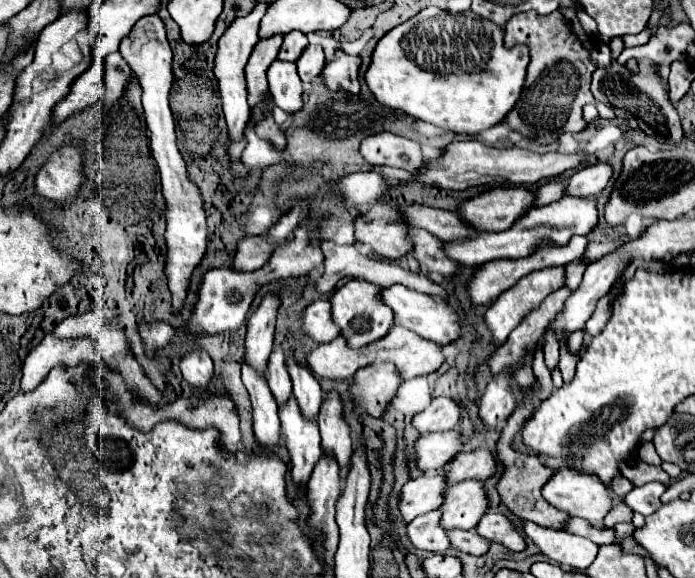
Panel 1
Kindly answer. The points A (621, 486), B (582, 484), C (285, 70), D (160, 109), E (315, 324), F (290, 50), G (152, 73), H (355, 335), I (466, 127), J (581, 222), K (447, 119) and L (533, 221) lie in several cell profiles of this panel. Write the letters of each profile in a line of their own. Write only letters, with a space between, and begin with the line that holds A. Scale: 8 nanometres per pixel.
A
B
C
D G
E
F
H
I K
J L

